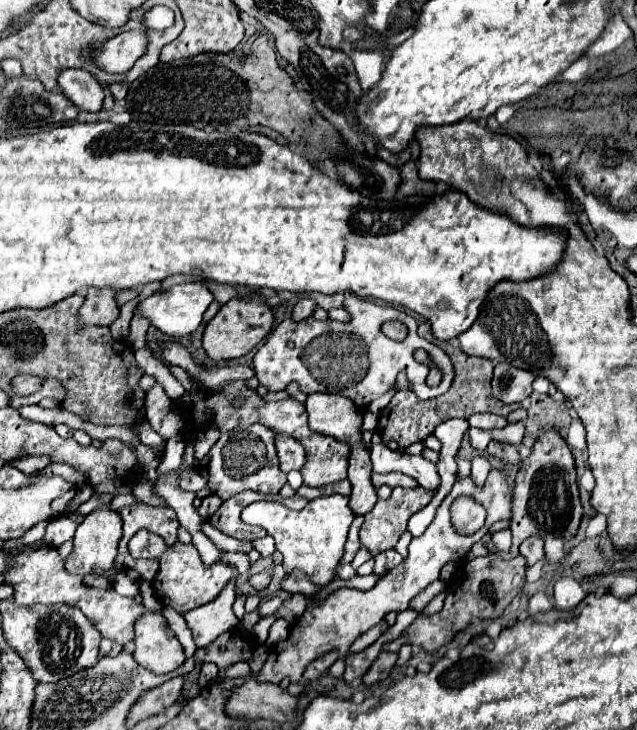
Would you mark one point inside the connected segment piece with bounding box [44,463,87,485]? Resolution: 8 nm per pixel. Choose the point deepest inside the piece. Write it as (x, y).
(69, 473)

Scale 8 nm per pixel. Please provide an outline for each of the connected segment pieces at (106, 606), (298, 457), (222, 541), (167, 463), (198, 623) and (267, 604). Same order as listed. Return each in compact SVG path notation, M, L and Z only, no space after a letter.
M44 541L34 543L32 549L28 547L22 551L16 559L10 571L6 573L6 583L14 585L14 601L22 607L30 607L34 603L68 603L82 609L82 613L96 625L96 629L102 633L102 637L108 637L116 641L118 645L126 647L134 639L134 621L144 613L144 605L136 603L130 597L122 597L114 591L108 579L98 577L98 587L86 585L82 575L66 573L64 559L58 555L58 551Z
M278 433L278 437L276 437L276 449L278 449L278 459L280 459L280 469L284 473L288 473L292 469L300 471L302 465L306 463L304 461L306 453L304 453L302 445L294 437Z
M204 523L202 531L222 551L244 551L244 553L248 553L252 549L252 543L250 541L238 541L238 539L232 539L228 535L224 535L224 533L218 533L218 529L214 529L210 523Z
M178 435L168 439L166 449L164 449L164 463L160 465L160 475L168 473L168 471L180 471L182 453L184 453L184 441Z
M232 579L210 605L202 605L184 615L184 619L188 621L188 627L192 631L196 647L210 645L218 635L222 635L224 631L230 631L238 625L238 619L232 611L234 599L236 599L236 587L234 587L234 579Z
M270 597L267 601L263 602L259 607L259 615L260 617L267 617L277 612L280 608L280 603L282 603L282 599L280 597Z

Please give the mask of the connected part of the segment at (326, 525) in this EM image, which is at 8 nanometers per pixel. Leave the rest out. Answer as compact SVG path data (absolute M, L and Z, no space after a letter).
M328 495L308 501L302 511L290 511L282 503L258 501L242 511L242 521L248 525L264 527L276 539L276 549L284 555L282 565L286 573L290 573L292 569L302 569L314 583L328 585L338 561L342 559L346 535L354 521L354 511L348 503L350 497L346 495Z

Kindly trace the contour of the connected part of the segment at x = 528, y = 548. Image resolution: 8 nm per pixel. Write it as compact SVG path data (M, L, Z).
M528 537L520 545L520 555L526 557L528 565L534 565L544 557L544 539L542 537Z

